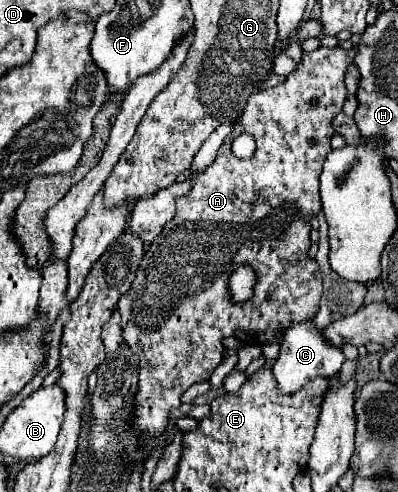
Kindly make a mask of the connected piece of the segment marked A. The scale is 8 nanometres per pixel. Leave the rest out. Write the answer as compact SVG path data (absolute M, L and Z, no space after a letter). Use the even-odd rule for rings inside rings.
M318 48L310 54L304 54L302 56L302 62L300 62L300 68L294 70L292 74L286 76L286 82L282 82L280 86L274 86L274 88L268 88L268 90L260 90L256 94L252 94L248 98L248 104L246 104L246 110L240 118L240 132L248 132L256 138L256 152L252 158L248 160L238 160L232 150L230 150L230 144L232 144L232 136L228 136L224 140L224 144L220 146L220 152L216 156L216 160L204 168L204 172L196 174L192 178L192 188L186 196L180 196L176 198L176 216L164 226L162 234L150 244L150 248L146 250L146 254L142 256L140 260L140 266L138 266L138 272L136 272L136 278L130 286L130 290L126 294L120 296L118 300L118 310L122 314L122 330L124 330L124 340L126 344L138 344L134 346L134 354L138 358L138 388L136 388L136 394L134 394L134 404L136 404L136 412L132 412L132 440L140 442L142 438L146 438L148 434L148 440L154 440L158 434L164 432L166 424L168 424L168 414L170 410L178 408L182 402L180 402L180 396L196 382L206 382L210 380L210 374L216 370L216 366L222 362L224 358L224 344L222 340L228 338L228 336L250 336L250 340L254 344L268 344L272 342L276 336L284 336L286 328L290 324L300 324L300 322L306 322L306 320L312 320L318 312L318 304L320 304L320 298L322 298L322 274L320 274L320 268L316 264L316 260L308 258L308 250L310 250L310 220L312 216L316 216L320 210L322 210L322 204L320 204L320 192L318 192L318 176L320 176L320 168L328 156L328 152L332 150L330 148L330 138L334 136L332 132L332 116L340 114L342 112L342 104L346 100L346 88L344 88L344 76L346 76L346 70L348 66L354 62L354 56L356 56L356 50L344 50L344 48ZM312 98L320 98L320 106L314 106L310 104ZM236 266L250 266L256 274L256 282L254 282L254 288L252 288L252 298L246 300L246 302L234 302L232 296L230 296L230 288L228 288L228 280L230 280L230 274L236 270Z

